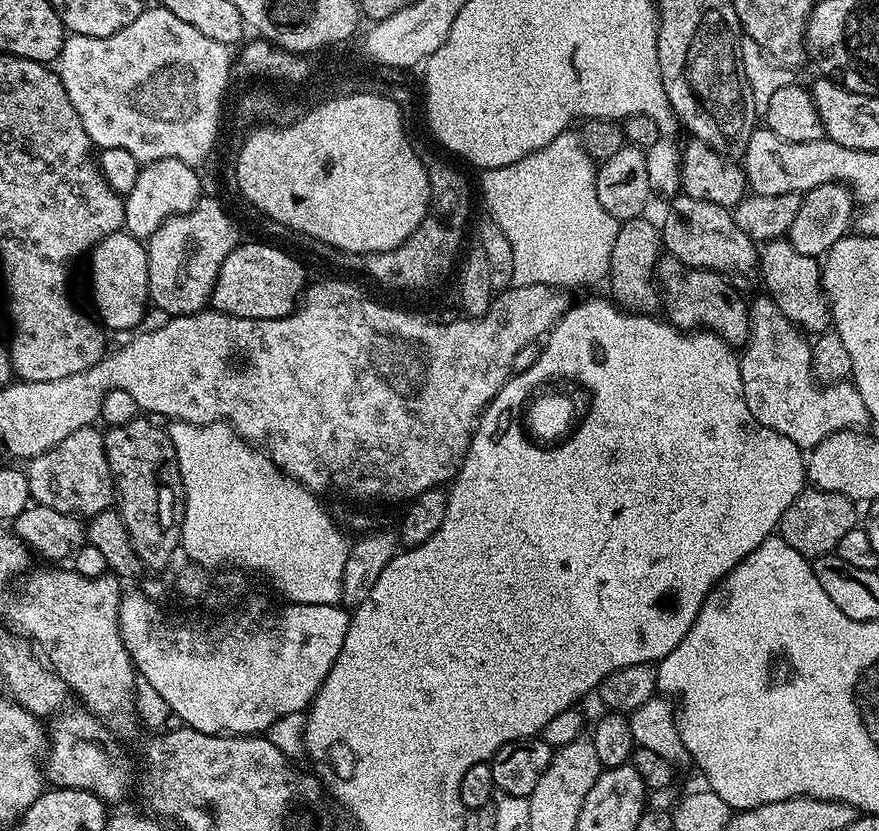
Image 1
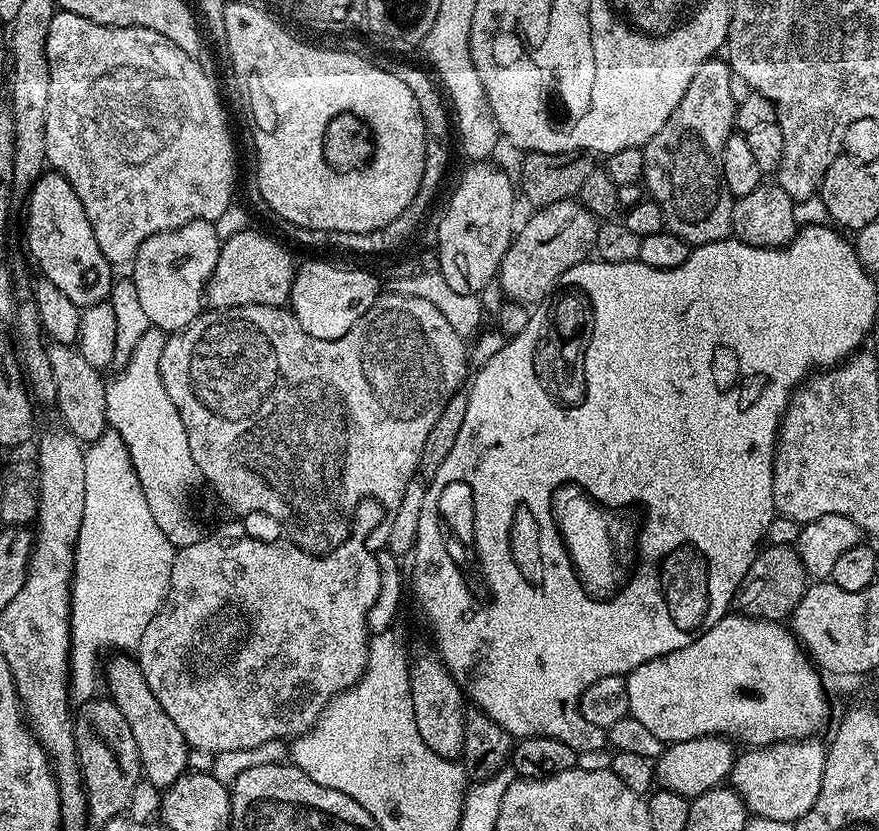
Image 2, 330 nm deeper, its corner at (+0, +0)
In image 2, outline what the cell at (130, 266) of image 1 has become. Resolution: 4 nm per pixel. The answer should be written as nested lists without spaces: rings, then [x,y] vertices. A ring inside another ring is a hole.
[[[55,170],[45,171],[32,191],[26,197],[28,203],[28,248],[40,267],[39,275],[43,279],[54,282],[70,302],[80,309],[95,304],[105,303],[112,293],[114,281],[114,265],[102,254],[98,246],[98,238],[94,238],[94,230],[90,226],[90,218],[86,218],[86,206],[78,194],[74,194],[74,186],[66,177]]]

